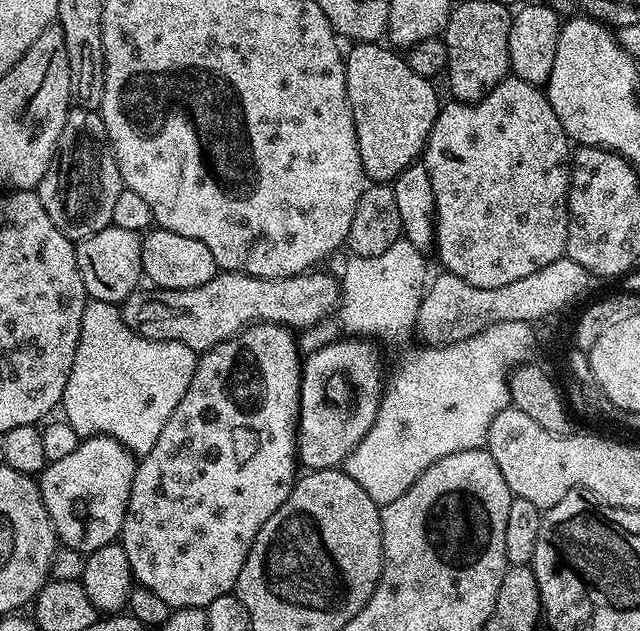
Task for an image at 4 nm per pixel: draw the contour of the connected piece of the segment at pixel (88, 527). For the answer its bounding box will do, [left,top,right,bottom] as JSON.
[37,435,136,553]

